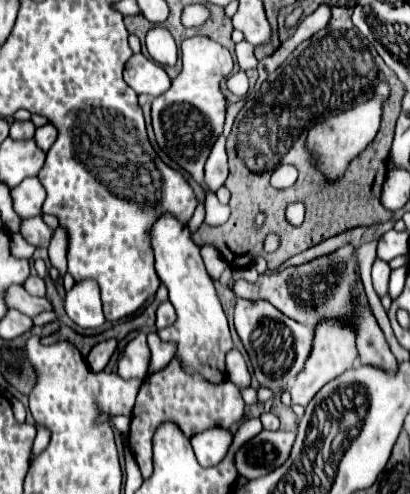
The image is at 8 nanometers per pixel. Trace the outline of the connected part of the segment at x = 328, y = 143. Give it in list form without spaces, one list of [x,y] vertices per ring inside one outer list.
[[[379,84],[375,88],[375,98],[369,100],[367,104],[359,104],[353,110],[333,116],[309,130],[307,146],[313,150],[315,156],[319,156],[317,168],[321,172],[325,172],[325,176],[329,180],[337,180],[343,174],[343,170],[347,168],[347,164],[365,148],[365,144],[369,144],[369,140],[375,138],[375,134],[379,130],[379,122],[381,122],[381,102],[387,98],[387,94],[389,94],[387,84]]]

